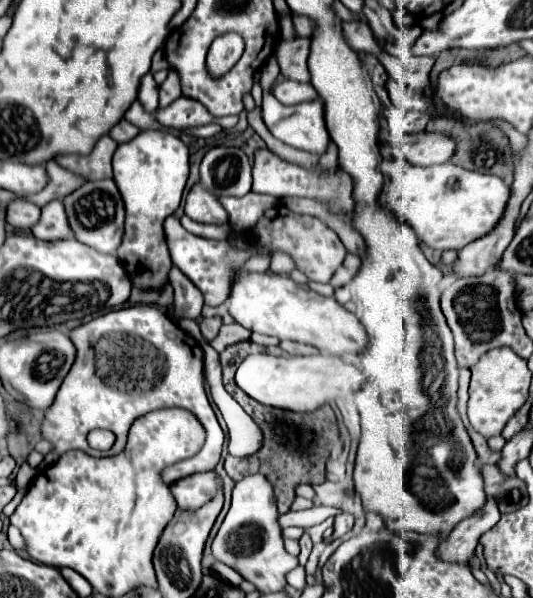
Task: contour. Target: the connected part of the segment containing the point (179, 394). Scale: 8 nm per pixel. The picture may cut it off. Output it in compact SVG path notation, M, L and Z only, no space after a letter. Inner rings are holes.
M134 305L92 319L72 329L68 337L74 341L76 359L56 395L56 401L46 409L44 421L40 425L42 439L50 441L52 445L52 451L44 455L42 467L52 465L62 453L70 449L80 449L92 457L118 455L126 447L130 425L138 417L162 407L188 409L198 417L198 421L202 421L206 429L206 443L202 451L186 461L166 467L162 481L172 485L172 481L194 473L212 471L216 467L224 445L224 433L204 391L204 369L202 363L192 363L194 353L186 341L188 335L178 325L174 325L166 313L152 305ZM138 337L142 337L142 341L162 357L160 363L154 363L152 357L146 357L146 351L138 349ZM92 429L112 431L116 435L112 449L90 449L86 435Z

